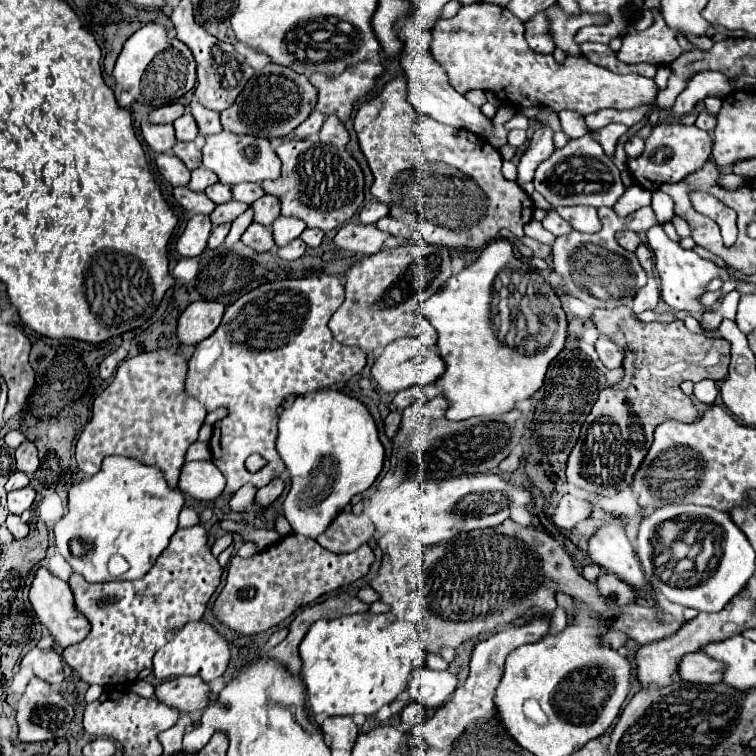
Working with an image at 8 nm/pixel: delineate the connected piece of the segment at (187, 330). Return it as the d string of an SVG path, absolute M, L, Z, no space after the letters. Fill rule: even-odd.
M195 301L187 305L177 321L177 339L183 345L197 345L207 339L221 323L223 311L225 307L219 301Z

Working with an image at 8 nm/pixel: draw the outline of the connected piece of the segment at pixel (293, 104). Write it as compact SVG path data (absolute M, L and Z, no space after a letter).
M265 65L259 73L255 73L237 101L221 113L221 125L227 131L239 135L253 135L253 137L287 137L299 123L303 123L317 103L317 91L309 83L305 75L291 71L289 67L281 65Z

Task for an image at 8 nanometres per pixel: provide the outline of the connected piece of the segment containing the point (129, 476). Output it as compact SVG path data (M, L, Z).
M113 455L103 461L103 467L97 475L85 477L81 483L69 489L69 513L53 527L55 545L57 545L57 551L71 565L73 573L83 575L83 579L89 583L113 579L107 571L107 561L111 555L117 555L117 553L123 555L125 561L129 563L129 571L123 573L121 579L135 581L135 579L141 579L153 567L155 559L167 547L169 537L173 535L173 531L177 531L177 515L181 507L183 507L183 493L179 489L169 489L161 471L147 467L135 459Z

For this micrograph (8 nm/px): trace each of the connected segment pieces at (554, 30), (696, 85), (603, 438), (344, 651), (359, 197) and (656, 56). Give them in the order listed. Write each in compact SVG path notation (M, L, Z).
M553 5L553 9L547 9L545 15L549 19L549 31L551 31L551 39L553 39L555 47L563 49L565 55L569 55L569 57L581 57L579 45L575 43L575 33L581 27L606 25L609 22L607 15L589 13L565 15L565 11L561 11L561 7L557 7L557 5Z
M717 71L697 73L691 77L685 91L677 97L675 105L669 109L669 115L673 119L679 119L679 117L691 113L693 107L697 105L697 101L703 101L705 97L725 97L731 91L733 91L733 85L725 75L721 75Z
M617 307L617 309L595 309L591 315L593 325L613 343L623 347L625 359L623 359L623 379L607 389L603 389L581 425L581 435L569 455L567 461L567 481L583 491L597 493L611 497L623 487L629 487L633 473L637 471L639 463L643 461L645 453L649 451L653 443L653 431L655 427L665 419L679 419L685 423L691 423L697 419L697 409L693 407L691 399L681 391L681 383L685 379L691 379L693 383L701 379L725 379L727 367L729 367L729 343L725 339L709 341L705 335L691 333L683 321L673 323L643 323L635 317L635 313L629 307Z
M391 611L381 615L371 613L357 613L357 615L345 615L333 621L315 621L309 631L305 633L305 639L299 647L301 655L301 677L307 687L309 695L309 707L313 715L375 715L377 709L383 705L389 705L397 699L401 691L409 685L409 675L425 665L425 655L421 649L421 643L411 639L409 625L401 619L397 619Z
M285 139L275 153L281 159L281 177L263 181L261 187L281 201L283 217L297 217L305 221L307 227L329 231L341 227L357 213L363 203L365 181L357 161L345 149L313 143L309 139Z
M659 7L651 9L653 13L653 25L645 31L631 31L623 37L623 45L617 51L617 57L623 63L653 63L653 65L665 65L677 59L681 55L681 47L677 43L675 31L671 31L663 17Z

